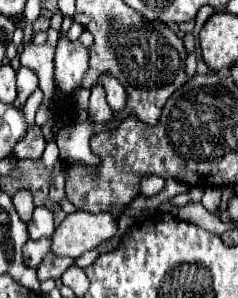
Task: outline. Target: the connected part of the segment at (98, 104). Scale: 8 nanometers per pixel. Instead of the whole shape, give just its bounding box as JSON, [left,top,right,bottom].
[88,85,112,121]

